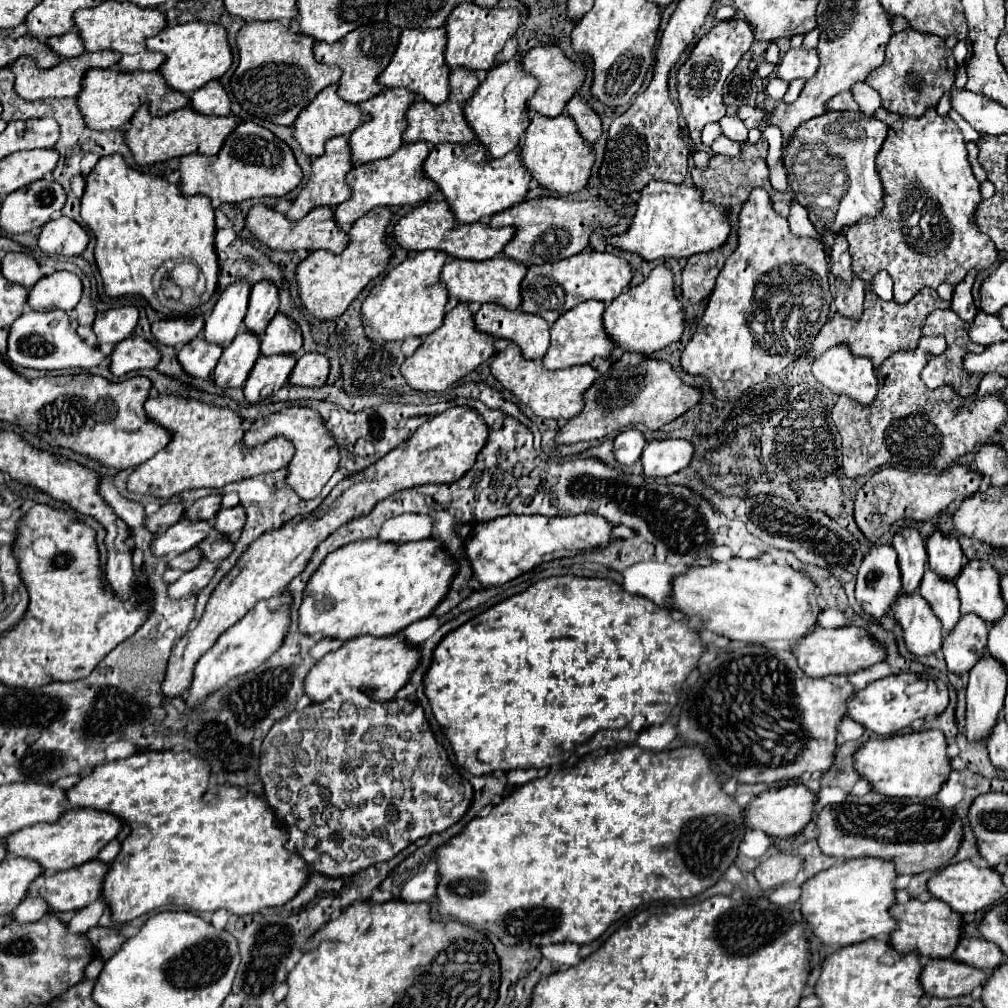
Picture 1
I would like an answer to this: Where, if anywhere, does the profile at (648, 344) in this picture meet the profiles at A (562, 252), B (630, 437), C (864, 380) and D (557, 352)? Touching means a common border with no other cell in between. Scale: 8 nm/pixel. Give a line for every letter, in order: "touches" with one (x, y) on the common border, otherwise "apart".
A: apart
B: apart
C: apart
D: touches (605, 330)

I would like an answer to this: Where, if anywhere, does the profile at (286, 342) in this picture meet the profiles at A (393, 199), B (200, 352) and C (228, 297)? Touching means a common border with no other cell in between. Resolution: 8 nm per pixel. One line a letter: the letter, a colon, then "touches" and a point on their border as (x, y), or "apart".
A: apart
B: apart
C: apart

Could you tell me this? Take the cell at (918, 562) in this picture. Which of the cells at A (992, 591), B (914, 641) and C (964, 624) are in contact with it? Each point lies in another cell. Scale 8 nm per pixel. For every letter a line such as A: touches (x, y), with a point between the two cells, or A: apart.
A: apart
B: touches (909, 592)
C: apart

